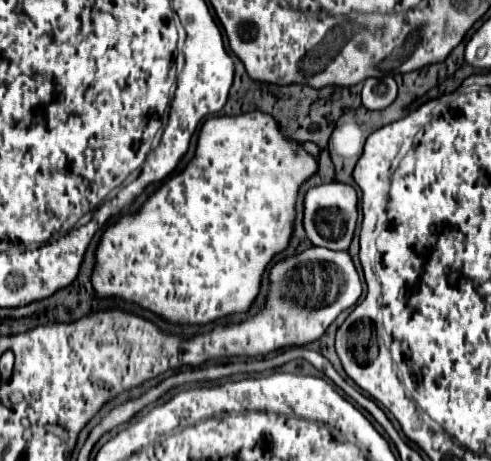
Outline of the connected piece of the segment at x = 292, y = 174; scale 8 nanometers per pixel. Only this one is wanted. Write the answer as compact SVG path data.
M253 110L241 116L213 116L207 118L199 130L199 138L197 138L197 148L195 148L195 156L191 158L191 162L177 172L175 176L171 176L165 184L161 184L153 194L147 196L145 204L135 212L135 214L125 214L121 216L113 226L109 226L95 250L95 266L93 266L93 274L91 274L91 284L95 290L97 298L119 298L125 302L133 302L143 310L149 310L157 316L161 316L163 320L171 322L171 324L179 324L179 326L193 326L193 324L209 324L215 322L219 318L225 316L233 316L233 314L243 314L251 308L253 300L259 294L261 288L261 280L263 280L263 272L267 268L267 264L289 246L289 240L293 236L293 228L295 228L295 218L297 218L297 194L299 188L303 186L305 180L309 180L311 176L315 176L319 170L317 158L313 158L301 142L285 138L279 130L277 120L271 114L265 114L261 110Z

